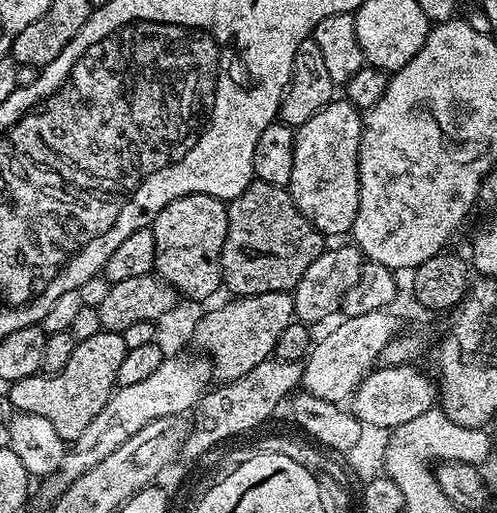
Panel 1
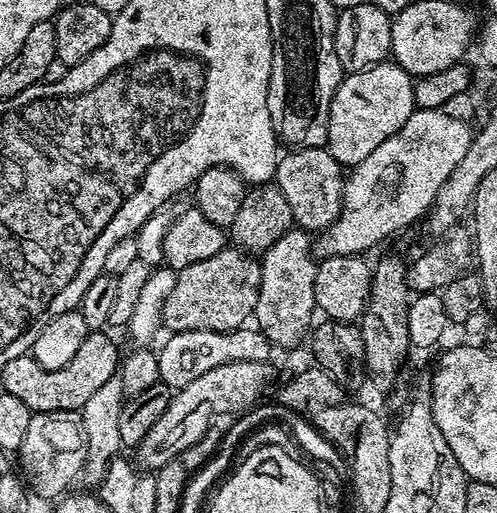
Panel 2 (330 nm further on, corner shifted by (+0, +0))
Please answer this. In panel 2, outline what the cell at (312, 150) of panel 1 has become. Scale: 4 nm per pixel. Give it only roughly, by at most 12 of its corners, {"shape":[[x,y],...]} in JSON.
{"shape":[[395,62],[347,73],[330,102],[328,153],[355,166],[416,108]]}

